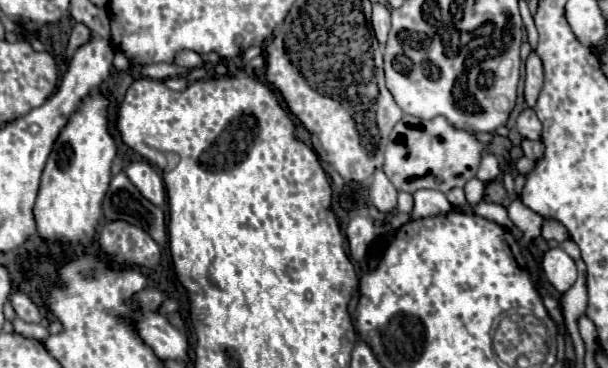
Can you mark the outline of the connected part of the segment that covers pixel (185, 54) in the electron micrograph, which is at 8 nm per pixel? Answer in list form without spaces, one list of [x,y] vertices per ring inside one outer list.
[[[181,50],[175,56],[175,64],[177,66],[185,66],[185,68],[197,68],[197,66],[203,64],[203,58],[201,58],[201,54],[197,54],[193,50]]]

